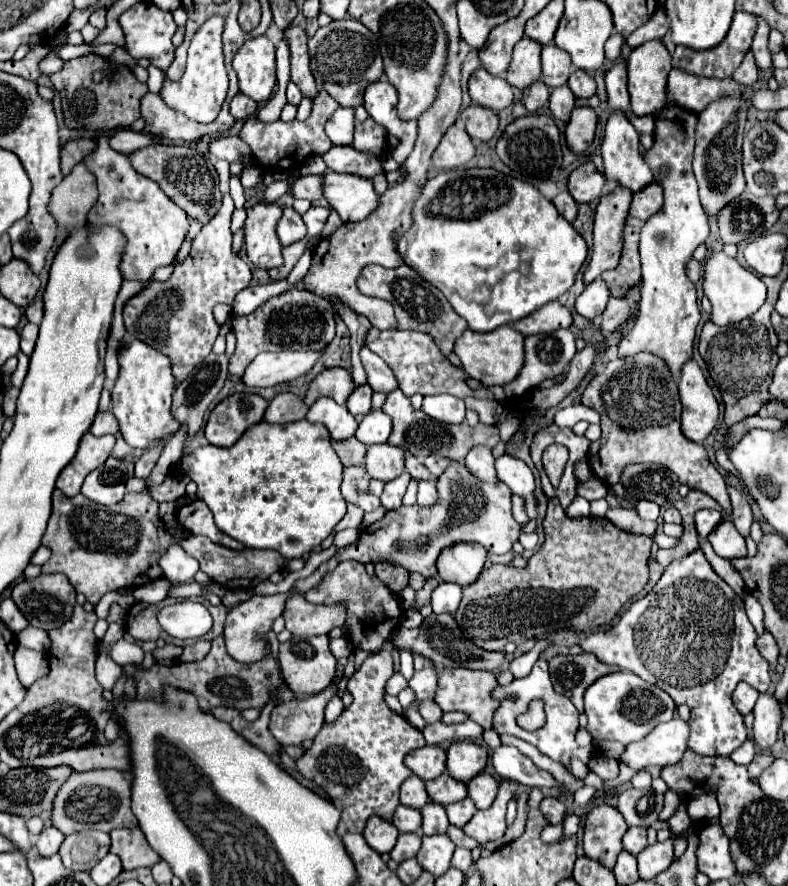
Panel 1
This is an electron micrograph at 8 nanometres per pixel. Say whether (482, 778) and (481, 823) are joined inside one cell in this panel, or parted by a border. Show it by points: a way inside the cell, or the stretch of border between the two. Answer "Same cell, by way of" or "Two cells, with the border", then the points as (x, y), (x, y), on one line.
Two cells, with the border (477, 809), (485, 810), (486, 808), (490, 808), (490, 806), (492, 806), (497, 796), (497, 789), (499, 783)

